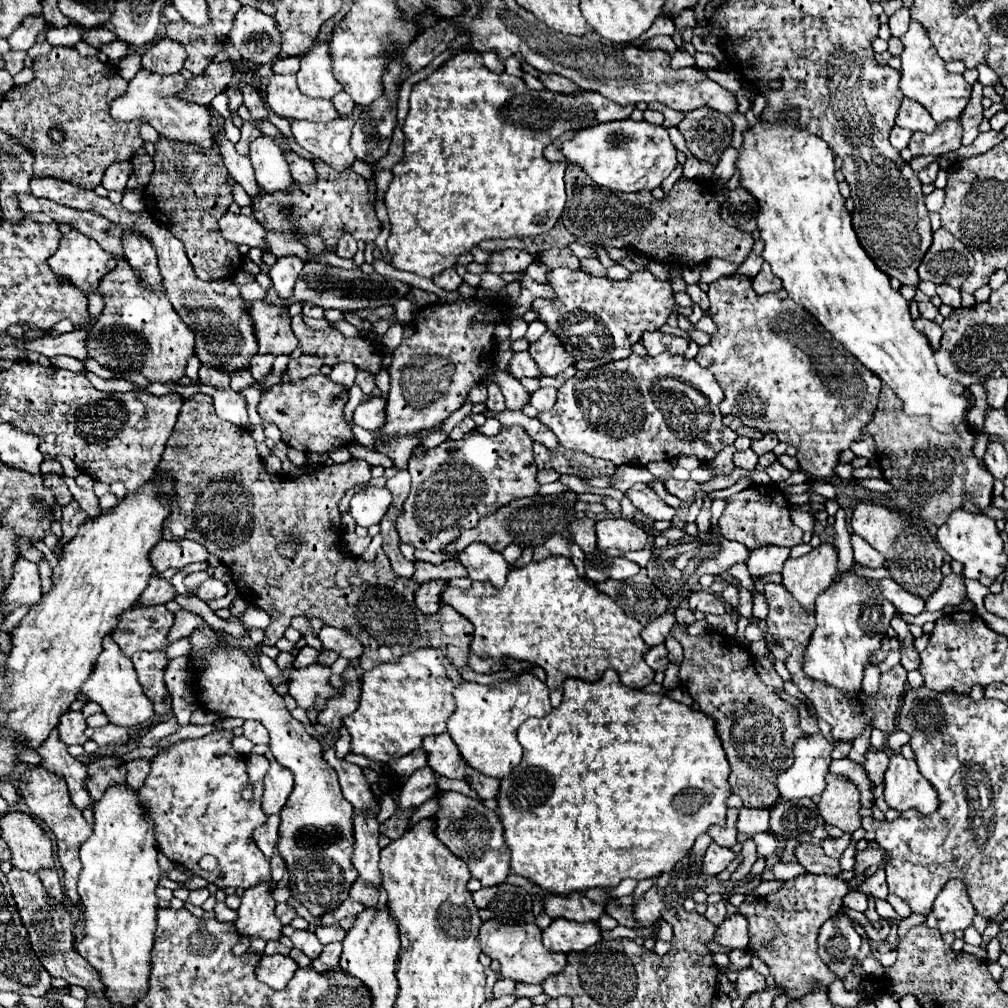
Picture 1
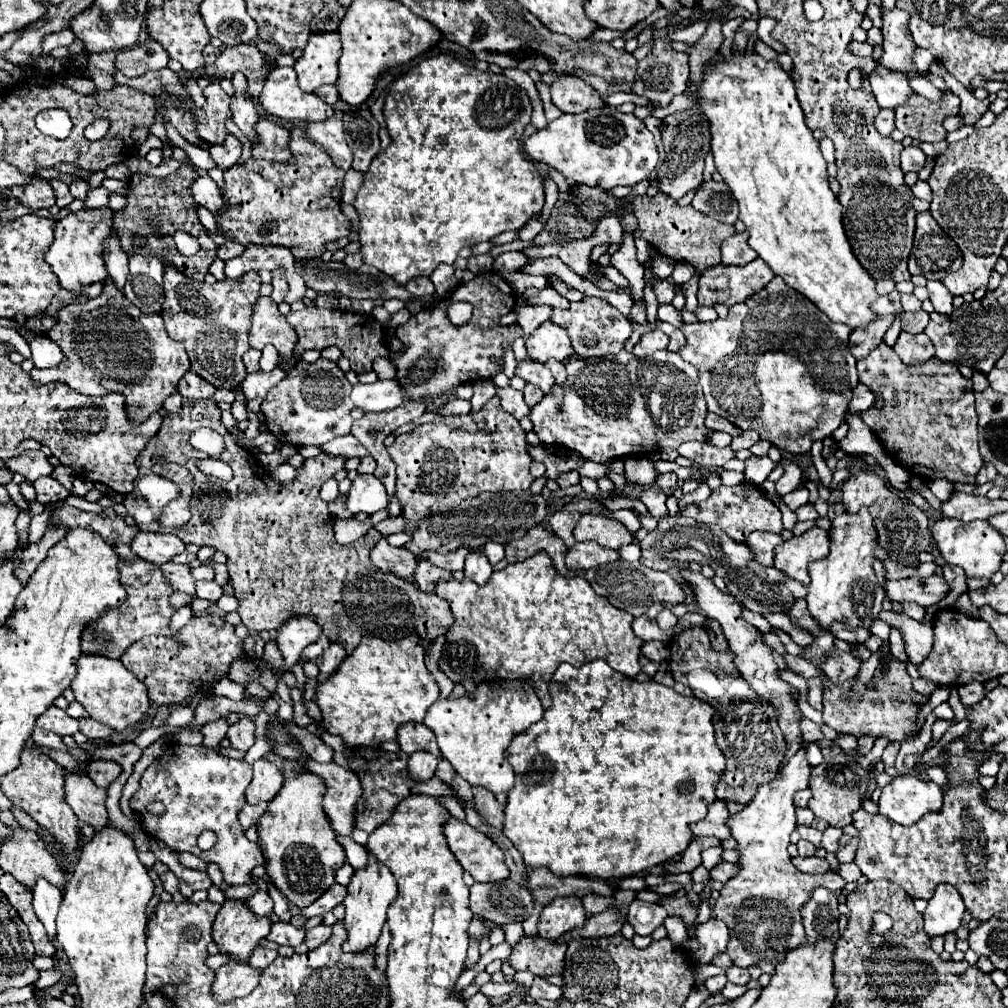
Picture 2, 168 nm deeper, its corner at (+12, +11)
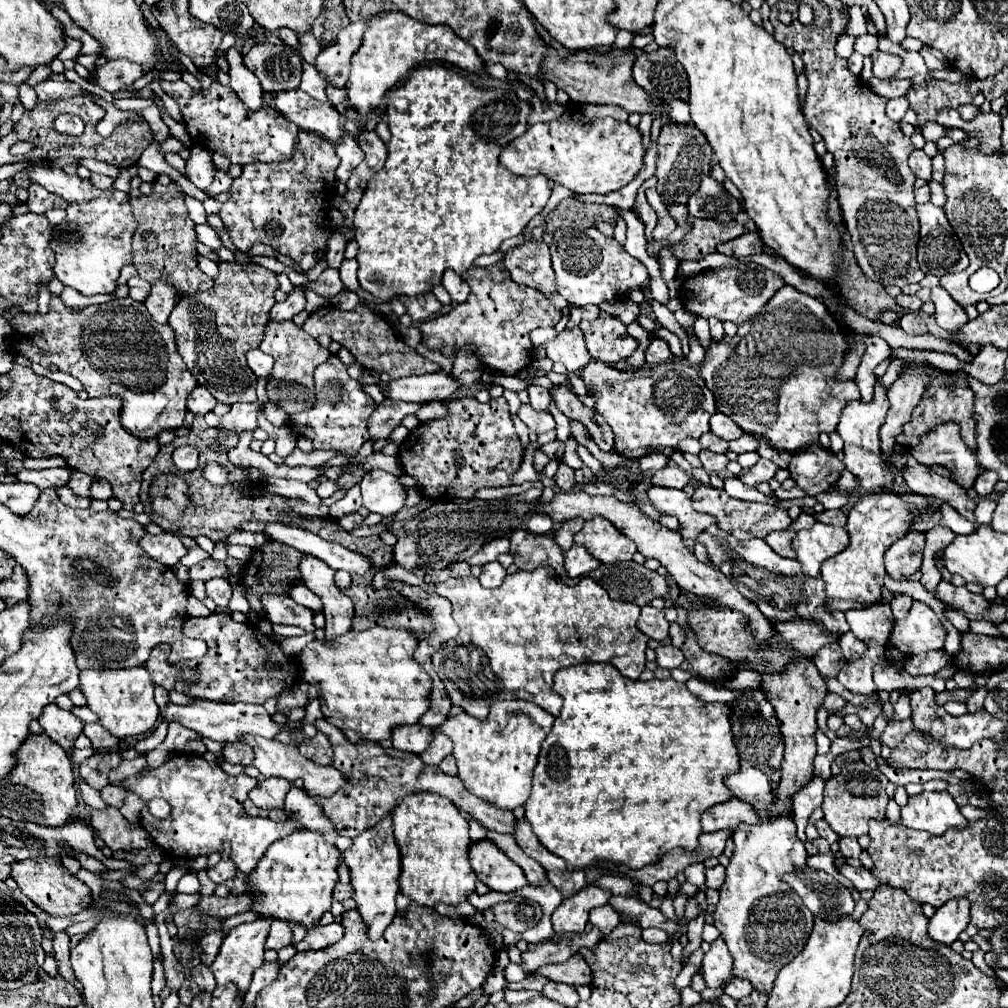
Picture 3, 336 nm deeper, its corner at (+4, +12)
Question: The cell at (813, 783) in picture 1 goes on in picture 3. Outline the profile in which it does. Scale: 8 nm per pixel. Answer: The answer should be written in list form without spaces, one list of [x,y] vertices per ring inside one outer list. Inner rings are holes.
[[[790,812],[762,824],[740,824],[732,836],[736,850],[726,868],[726,880],[720,888],[720,902],[714,910],[714,926],[720,930],[734,958],[734,976],[748,980],[756,992],[772,992],[772,982],[806,944],[814,918],[800,896],[780,880],[796,866],[806,866],[806,848],[796,834]]]

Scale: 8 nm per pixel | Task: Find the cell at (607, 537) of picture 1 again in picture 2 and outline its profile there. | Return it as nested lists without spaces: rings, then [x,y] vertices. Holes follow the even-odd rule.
[[[582,515],[574,529],[576,541],[596,541],[602,547],[618,549],[634,541],[632,533],[614,519],[602,515]]]

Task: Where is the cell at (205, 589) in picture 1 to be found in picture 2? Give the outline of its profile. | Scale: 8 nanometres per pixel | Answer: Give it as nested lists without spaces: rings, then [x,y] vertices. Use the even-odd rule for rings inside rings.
[[[196,581],[196,597],[218,601],[222,597],[222,587],[216,581]]]

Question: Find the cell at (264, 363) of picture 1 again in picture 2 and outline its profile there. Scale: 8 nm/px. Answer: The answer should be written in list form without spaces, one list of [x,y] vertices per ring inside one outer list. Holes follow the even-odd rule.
[[[248,349],[248,351],[244,353],[244,365],[246,365],[248,373],[260,369],[260,367],[258,367],[258,361],[260,361],[260,351],[258,351],[258,349]]]

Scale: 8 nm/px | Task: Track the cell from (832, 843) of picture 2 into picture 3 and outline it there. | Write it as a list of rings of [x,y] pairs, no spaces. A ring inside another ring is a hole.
[[[840,838],[838,844],[840,844],[840,852],[844,854],[844,858],[858,858],[862,852],[856,838]]]

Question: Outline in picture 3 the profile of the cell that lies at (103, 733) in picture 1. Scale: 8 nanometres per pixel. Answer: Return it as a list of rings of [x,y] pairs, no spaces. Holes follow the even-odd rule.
[[[86,724],[84,734],[90,738],[94,750],[112,750],[120,744],[120,740],[112,736],[108,730],[104,730],[100,724]]]

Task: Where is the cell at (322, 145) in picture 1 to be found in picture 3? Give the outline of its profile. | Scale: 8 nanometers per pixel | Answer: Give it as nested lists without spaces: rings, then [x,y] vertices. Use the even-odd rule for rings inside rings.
[[[344,136],[336,144],[336,152],[338,152],[338,158],[340,158],[340,166],[336,168],[336,178],[340,182],[346,182],[350,178],[350,174],[354,172],[354,168],[364,160],[364,152],[360,150],[354,136]]]

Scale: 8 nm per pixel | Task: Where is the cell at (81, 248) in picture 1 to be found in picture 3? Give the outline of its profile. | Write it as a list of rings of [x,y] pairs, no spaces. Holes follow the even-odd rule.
[[[30,168],[32,182],[44,186],[68,203],[68,216],[54,228],[52,250],[56,252],[54,274],[70,288],[76,288],[84,296],[112,294],[120,270],[132,264],[132,236],[138,228],[138,220],[132,216],[130,196],[116,188],[100,190],[90,180],[78,175],[66,174],[60,168]]]

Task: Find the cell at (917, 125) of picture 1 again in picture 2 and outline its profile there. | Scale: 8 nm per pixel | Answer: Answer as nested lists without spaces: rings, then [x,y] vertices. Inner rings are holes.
[[[878,65],[876,71],[870,75],[870,85],[882,109],[896,109],[904,105],[908,97],[914,95],[912,87],[908,85],[908,79],[902,73],[888,71],[882,65]]]

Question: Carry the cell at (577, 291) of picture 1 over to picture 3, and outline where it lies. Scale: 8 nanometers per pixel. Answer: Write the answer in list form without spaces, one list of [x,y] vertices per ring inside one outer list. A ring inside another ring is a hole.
[[[600,316],[594,322],[582,322],[580,330],[586,336],[586,348],[590,356],[604,364],[626,360],[636,350],[636,340],[628,336],[620,318]]]

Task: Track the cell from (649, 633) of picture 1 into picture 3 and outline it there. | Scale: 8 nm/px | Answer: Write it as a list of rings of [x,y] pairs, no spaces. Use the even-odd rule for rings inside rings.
[[[650,604],[642,608],[642,614],[640,614],[640,618],[638,618],[638,628],[640,628],[646,636],[650,636],[652,640],[662,642],[662,640],[668,636],[668,626],[670,626],[670,624],[668,624],[668,620],[664,618],[662,610],[652,608]]]

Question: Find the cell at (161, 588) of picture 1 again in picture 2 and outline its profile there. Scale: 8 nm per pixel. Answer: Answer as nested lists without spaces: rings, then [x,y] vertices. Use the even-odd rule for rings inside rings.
[[[164,563],[160,565],[160,571],[164,577],[168,577],[168,583],[174,591],[184,591],[188,595],[194,595],[194,577],[190,575],[188,565],[176,565],[176,563]]]

